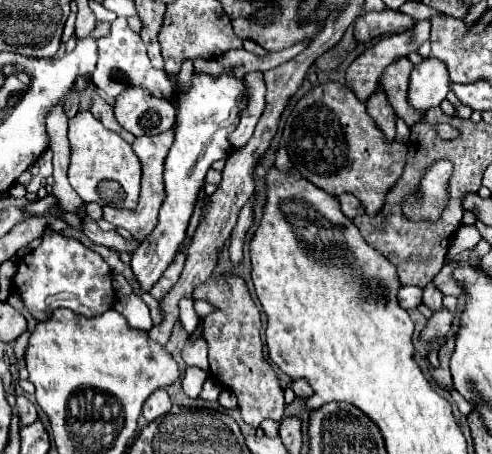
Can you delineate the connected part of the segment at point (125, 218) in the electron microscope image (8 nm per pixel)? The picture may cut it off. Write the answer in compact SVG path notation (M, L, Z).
M171 130L161 132L157 136L139 136L139 138L135 138L133 150L135 150L137 158L141 160L141 170L143 170L143 176L141 176L141 194L139 194L137 208L135 210L117 210L117 208L111 208L111 206L105 206L103 208L103 218L107 222L111 222L117 228L129 230L131 236L137 238L137 240L147 240L151 236L151 232L155 230L155 226L157 226L159 208L161 208L163 198L165 198L163 166L165 166L165 158L167 158L169 148L171 148L173 142L175 142L175 134Z

